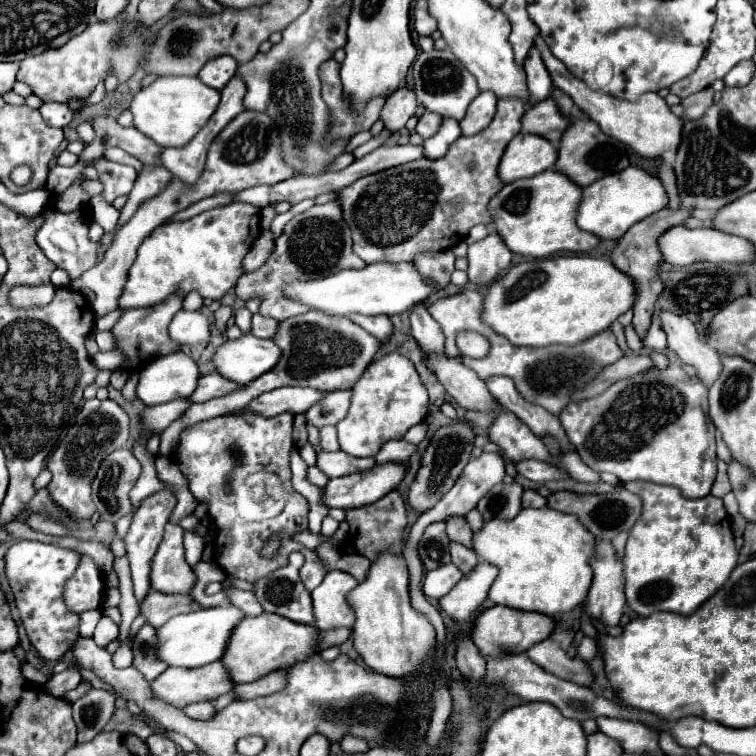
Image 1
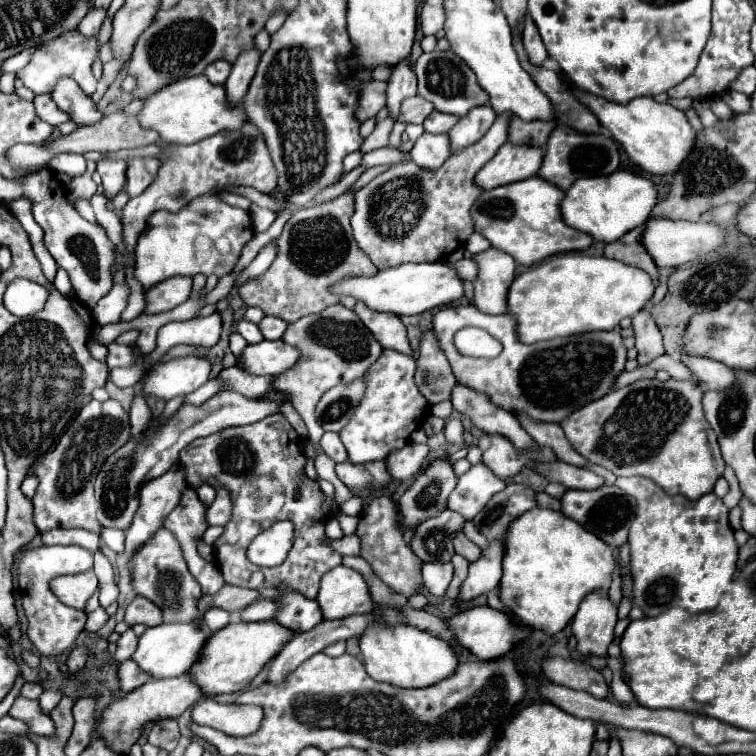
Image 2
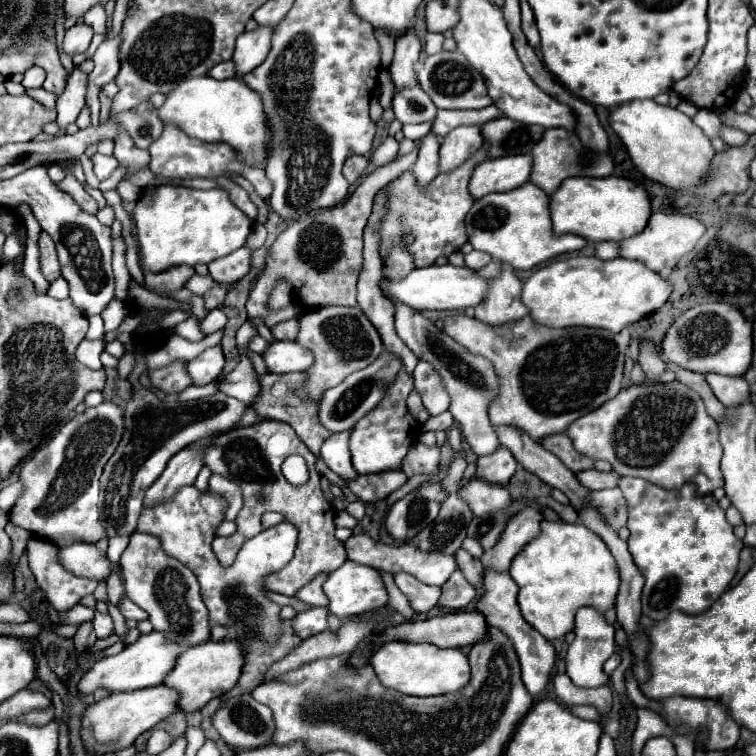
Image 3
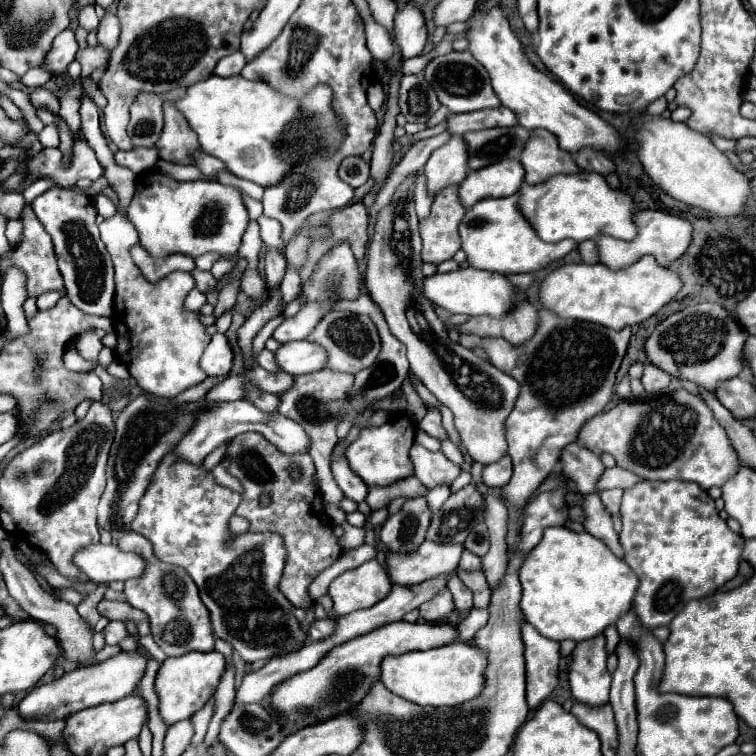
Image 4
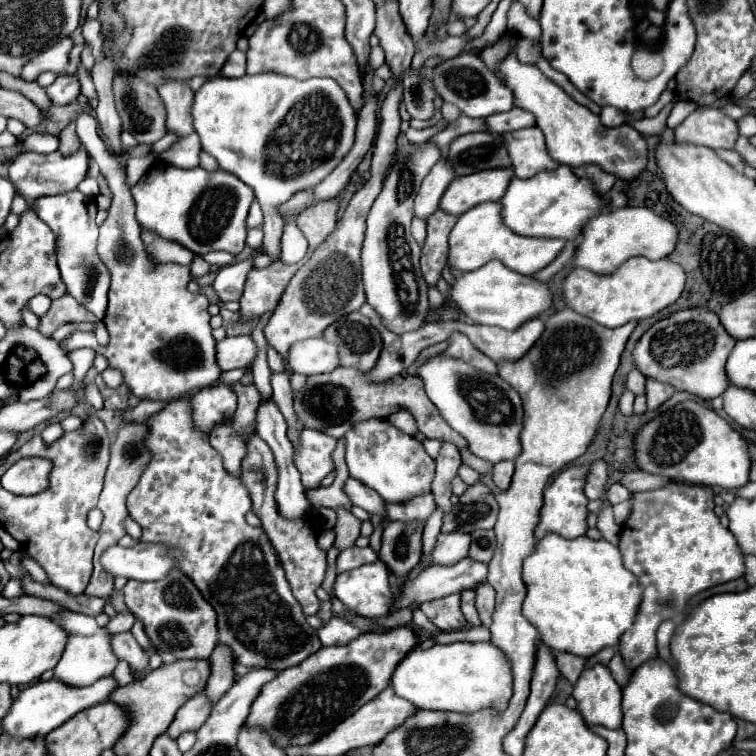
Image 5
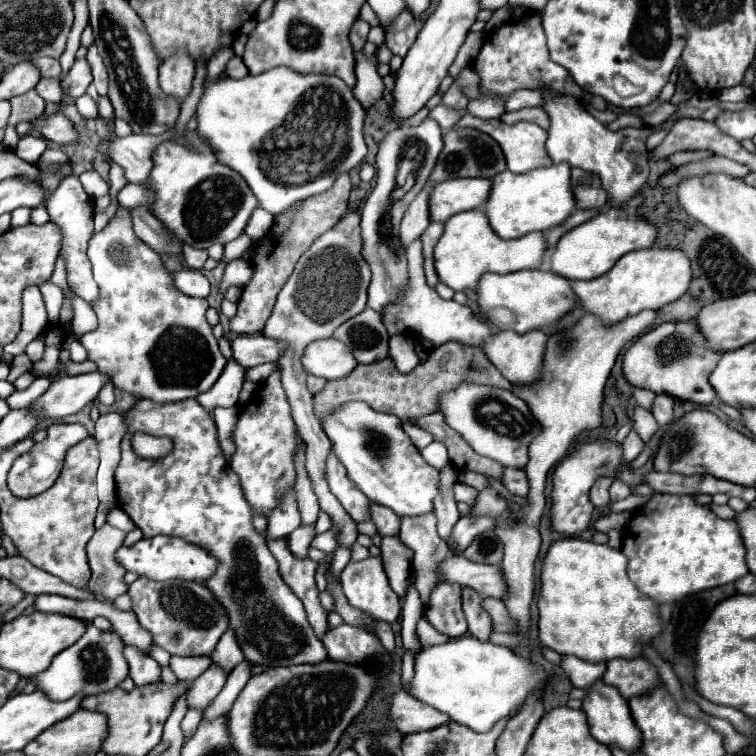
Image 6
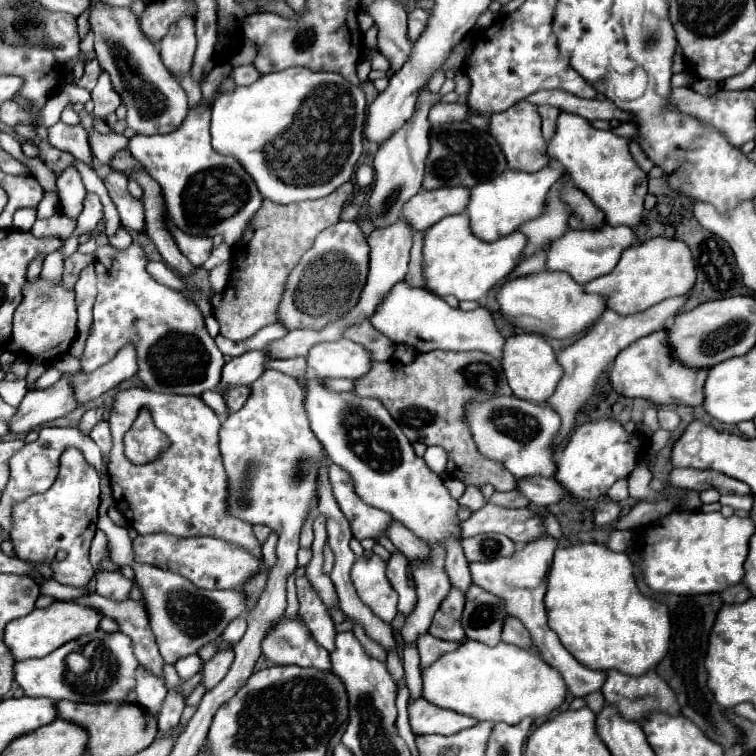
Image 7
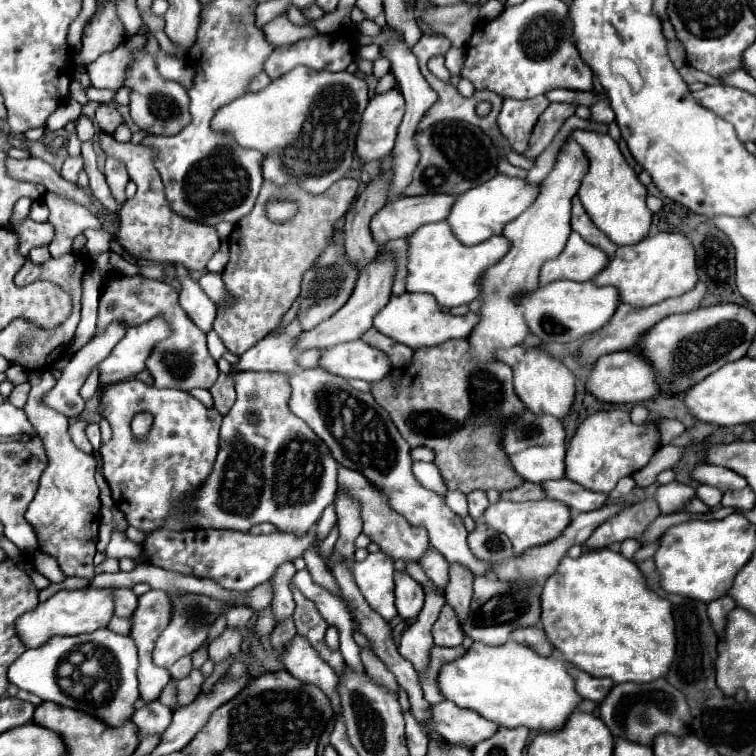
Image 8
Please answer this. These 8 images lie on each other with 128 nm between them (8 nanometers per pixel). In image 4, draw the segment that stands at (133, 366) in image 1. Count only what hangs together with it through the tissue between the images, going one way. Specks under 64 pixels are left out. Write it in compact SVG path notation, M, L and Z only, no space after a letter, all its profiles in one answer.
M132 246L130 254L132 254L136 266L140 268L142 276L150 282L158 282L176 270L192 272L196 268L196 264L190 256L176 254L176 256L166 256L164 260L152 260L152 256L148 256L148 252L142 246Z

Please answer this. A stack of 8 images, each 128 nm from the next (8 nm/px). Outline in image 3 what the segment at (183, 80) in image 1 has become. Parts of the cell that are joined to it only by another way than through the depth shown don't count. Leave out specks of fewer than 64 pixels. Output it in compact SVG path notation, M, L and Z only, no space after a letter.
M196 76L178 84L166 94L164 104L156 110L164 124L178 126L186 136L202 142L226 142L236 148L248 164L266 164L268 126L260 108L260 96L242 80L214 80L212 76Z

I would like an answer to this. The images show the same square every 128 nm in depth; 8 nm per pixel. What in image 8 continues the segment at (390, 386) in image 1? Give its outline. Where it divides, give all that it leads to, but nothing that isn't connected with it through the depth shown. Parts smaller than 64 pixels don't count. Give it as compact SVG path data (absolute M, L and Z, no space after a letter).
M310 368L292 374L290 384L290 410L316 432L316 436L330 448L332 458L338 464L364 474L368 482L388 498L390 508L404 516L408 524L426 528L430 546L434 546L450 564L466 564L466 568L472 568L474 574L484 574L488 566L492 566L472 556L466 544L468 532L462 524L462 518L448 508L444 496L424 488L416 480L412 474L408 442L404 442L388 412L374 400L370 392L362 394L354 390L344 378L330 376L328 372L322 372L322 368Z

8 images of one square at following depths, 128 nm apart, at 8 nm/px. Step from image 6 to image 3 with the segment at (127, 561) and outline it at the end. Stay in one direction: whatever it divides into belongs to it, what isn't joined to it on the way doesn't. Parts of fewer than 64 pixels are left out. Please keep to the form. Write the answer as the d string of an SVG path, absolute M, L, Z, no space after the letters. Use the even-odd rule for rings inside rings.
M74 542L70 546L64 546L58 550L58 562L72 574L84 576L84 578L108 578L112 570L112 562L106 558L106 554L98 552L94 544L88 542ZM94 570L94 572L88 572Z

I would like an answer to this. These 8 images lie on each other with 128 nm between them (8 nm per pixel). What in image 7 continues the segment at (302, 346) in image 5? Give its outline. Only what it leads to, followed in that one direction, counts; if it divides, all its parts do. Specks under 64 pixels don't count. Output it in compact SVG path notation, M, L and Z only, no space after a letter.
M348 338L314 344L308 352L308 372L312 378L360 378L368 372L372 358L360 344Z

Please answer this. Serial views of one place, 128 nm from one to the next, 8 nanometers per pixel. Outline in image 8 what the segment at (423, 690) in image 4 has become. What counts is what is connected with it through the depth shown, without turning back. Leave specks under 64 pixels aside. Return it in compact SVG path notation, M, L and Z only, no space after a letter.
M508 640L502 646L474 642L458 660L452 660L440 668L438 690L444 700L450 700L460 708L474 710L498 726L556 730L564 726L568 714L572 714L582 700L576 696L568 668L568 662L556 656L544 658L514 640Z

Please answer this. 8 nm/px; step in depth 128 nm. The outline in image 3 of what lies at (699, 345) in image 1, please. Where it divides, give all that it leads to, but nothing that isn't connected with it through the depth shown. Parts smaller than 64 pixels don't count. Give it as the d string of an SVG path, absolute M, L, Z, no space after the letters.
M706 374L706 382L710 384L714 396L724 406L736 406L750 398L748 382L742 376L722 376L722 374Z

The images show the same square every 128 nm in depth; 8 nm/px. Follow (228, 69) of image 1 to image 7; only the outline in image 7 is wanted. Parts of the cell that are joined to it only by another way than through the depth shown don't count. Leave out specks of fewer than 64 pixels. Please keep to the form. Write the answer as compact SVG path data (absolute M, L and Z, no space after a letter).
M246 64L246 66L236 66L236 68L232 70L232 78L234 78L234 82L236 82L238 86L248 86L248 84L252 84L254 80L258 80L260 74L256 72L256 68L254 68L252 64Z

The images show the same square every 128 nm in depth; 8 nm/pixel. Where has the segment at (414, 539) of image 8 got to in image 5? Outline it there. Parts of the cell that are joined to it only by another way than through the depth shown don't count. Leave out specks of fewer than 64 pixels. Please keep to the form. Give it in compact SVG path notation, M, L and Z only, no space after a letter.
M304 428L300 430L300 446L294 446L294 464L302 476L302 484L306 490L318 488L322 478L334 470L332 450L336 440L332 436L324 436L318 430Z

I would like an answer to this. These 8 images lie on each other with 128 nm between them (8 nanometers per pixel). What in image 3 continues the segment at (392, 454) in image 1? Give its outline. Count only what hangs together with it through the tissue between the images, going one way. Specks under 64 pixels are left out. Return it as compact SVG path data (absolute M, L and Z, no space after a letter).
M416 442L408 450L400 470L404 470L404 474L410 478L416 474L430 474L430 472L438 470L438 464L440 464L440 450L436 446L430 448L430 446Z

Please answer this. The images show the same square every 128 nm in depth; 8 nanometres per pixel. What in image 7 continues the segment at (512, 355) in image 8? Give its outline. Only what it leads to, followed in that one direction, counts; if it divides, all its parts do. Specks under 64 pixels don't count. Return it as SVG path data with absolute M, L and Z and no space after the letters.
M406 280L392 286L370 320L372 326L384 332L384 336L388 336L392 342L410 344L418 352L482 350L500 360L500 348L504 346L504 338L496 330L492 314L486 308L476 308L472 312L452 308L440 296L428 292L426 288L414 288Z

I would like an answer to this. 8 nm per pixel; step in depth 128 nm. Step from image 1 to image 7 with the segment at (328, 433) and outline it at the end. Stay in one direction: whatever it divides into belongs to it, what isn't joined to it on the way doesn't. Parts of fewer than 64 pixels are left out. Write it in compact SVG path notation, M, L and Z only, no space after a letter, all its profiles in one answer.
M392 520L388 524L386 536L390 538L390 542L404 554L408 556L408 560L412 564L416 564L416 560L426 560L428 558L428 548L422 544L422 540L418 536L414 536L412 532L408 532L408 528L404 528L404 524Z

